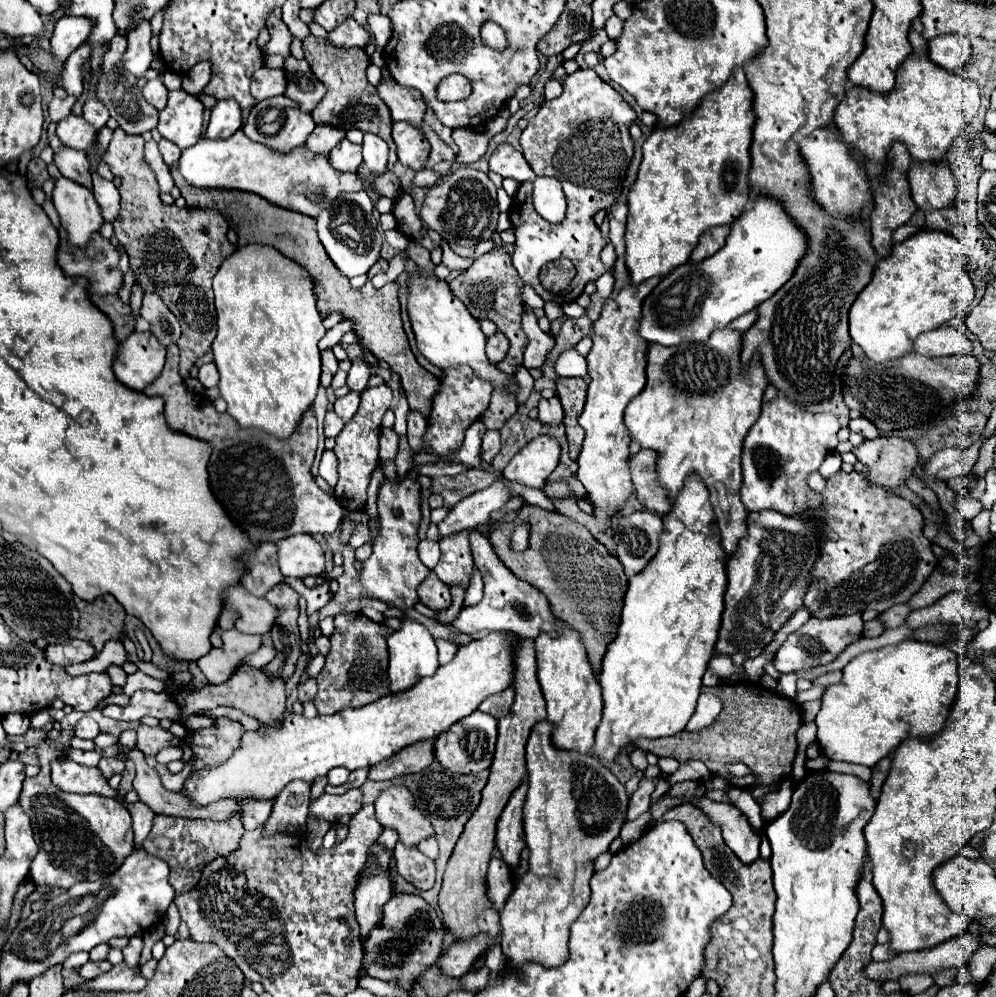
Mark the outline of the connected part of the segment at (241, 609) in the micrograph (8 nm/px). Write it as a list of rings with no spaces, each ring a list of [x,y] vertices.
[[[242,586],[228,588],[224,608],[236,610],[240,614],[236,620],[236,630],[242,634],[266,634],[278,616],[278,608],[274,608],[266,598],[252,596]]]

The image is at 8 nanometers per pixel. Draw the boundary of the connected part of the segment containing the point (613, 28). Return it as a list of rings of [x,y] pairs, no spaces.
[[[618,16],[608,18],[608,22],[606,22],[606,32],[608,32],[610,40],[616,40],[616,38],[622,34],[622,20],[620,20]]]

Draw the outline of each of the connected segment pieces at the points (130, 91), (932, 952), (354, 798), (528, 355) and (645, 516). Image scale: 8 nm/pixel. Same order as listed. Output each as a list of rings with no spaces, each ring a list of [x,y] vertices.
[[[114,36],[112,40],[112,48],[110,48],[110,62],[102,62],[102,76],[98,78],[98,84],[94,86],[94,96],[98,96],[110,116],[118,122],[118,126],[126,132],[126,134],[144,134],[144,132],[152,132],[156,128],[156,120],[158,120],[158,110],[150,104],[146,104],[142,90],[138,88],[138,78],[130,76],[130,72],[126,72],[122,68],[122,54],[126,50],[126,38],[124,36]]]
[[[972,922],[970,928],[968,928],[968,932],[964,932],[964,934],[958,936],[958,938],[952,938],[952,940],[948,940],[948,942],[936,946],[936,948],[930,948],[930,950],[924,950],[924,952],[906,952],[906,954],[894,956],[894,958],[888,960],[888,962],[880,962],[880,964],[878,964],[878,962],[870,962],[870,964],[866,966],[866,976],[874,978],[874,980],[898,980],[902,974],[910,974],[910,972],[932,974],[932,972],[936,972],[936,970],[940,970],[940,968],[950,968],[950,966],[960,968],[960,966],[968,964],[968,960],[972,958],[972,954],[974,954],[974,952],[978,950],[978,946],[980,946],[978,926],[980,926],[978,922]]]
[[[354,788],[342,796],[322,794],[318,800],[310,804],[310,814],[326,822],[334,822],[340,816],[354,816],[354,812],[358,812],[360,808],[362,808],[362,792]]]
[[[524,308],[524,316],[522,316],[522,328],[528,336],[528,346],[524,350],[524,366],[530,368],[540,368],[546,362],[546,356],[550,354],[550,350],[554,348],[554,336],[546,334],[540,330],[538,320],[532,312],[532,308]]]
[[[634,512],[620,516],[614,528],[616,556],[624,566],[626,576],[638,574],[658,552],[658,538],[662,532],[662,518],[654,512]]]

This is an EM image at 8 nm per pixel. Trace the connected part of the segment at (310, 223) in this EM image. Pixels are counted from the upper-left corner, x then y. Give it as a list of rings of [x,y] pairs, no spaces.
[[[176,168],[172,170],[172,178],[188,206],[214,208],[224,216],[228,226],[232,230],[236,230],[236,234],[238,234],[238,246],[246,246],[252,242],[268,244],[268,246],[278,248],[286,258],[304,266],[314,280],[314,292],[318,298],[320,314],[328,316],[330,312],[342,312],[346,320],[352,320],[354,332],[360,336],[360,346],[370,350],[376,358],[388,362],[388,366],[400,376],[400,382],[406,390],[410,408],[422,412],[428,418],[430,402],[432,402],[432,396],[438,390],[440,382],[436,376],[432,376],[428,370],[424,370],[416,362],[416,358],[410,350],[408,336],[406,336],[406,332],[402,328],[402,320],[400,320],[398,286],[394,282],[390,282],[384,288],[376,290],[370,282],[370,278],[374,274],[384,272],[388,268],[388,262],[384,258],[380,258],[378,264],[374,264],[374,268],[368,272],[368,282],[362,288],[352,288],[348,278],[342,276],[338,272],[338,268],[334,268],[334,264],[330,264],[330,258],[326,256],[326,250],[322,248],[322,242],[318,240],[318,232],[314,232],[316,220],[312,220],[310,216],[304,216],[304,214],[298,214],[298,212],[292,212],[286,208],[278,208],[276,204],[270,204],[268,200],[262,200],[262,196],[250,194],[250,192],[222,190],[222,188],[210,188],[210,190],[194,188],[192,184],[186,184],[186,180],[182,180],[182,174]]]

